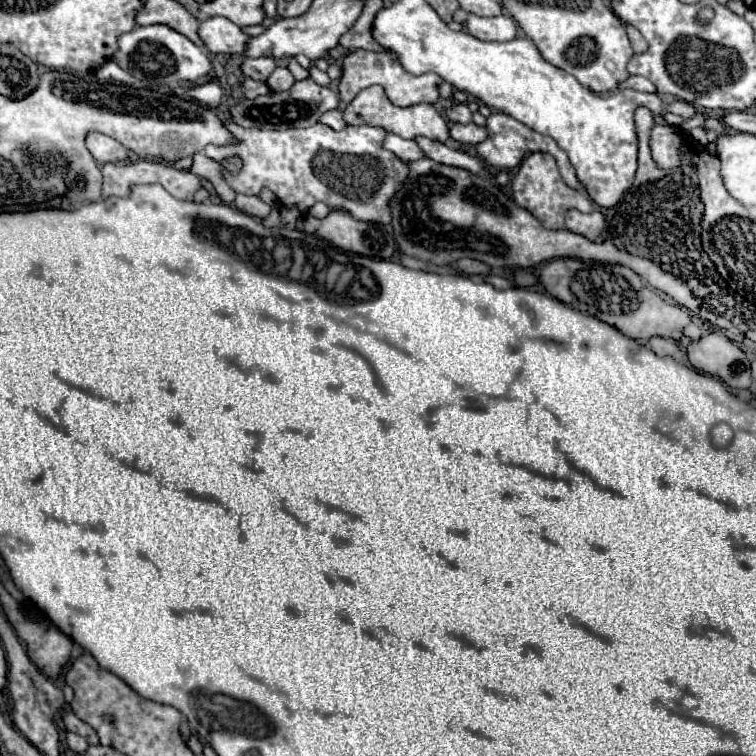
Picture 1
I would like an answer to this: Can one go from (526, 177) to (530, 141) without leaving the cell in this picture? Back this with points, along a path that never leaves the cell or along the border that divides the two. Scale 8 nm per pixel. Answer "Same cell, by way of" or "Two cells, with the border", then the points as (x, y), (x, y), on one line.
Two cells, with the border (520, 166), (522, 161), (527, 156), (530, 156), (530, 153), (544, 152), (550, 154), (555, 158), (557, 168), (565, 184), (571, 188), (584, 189)

